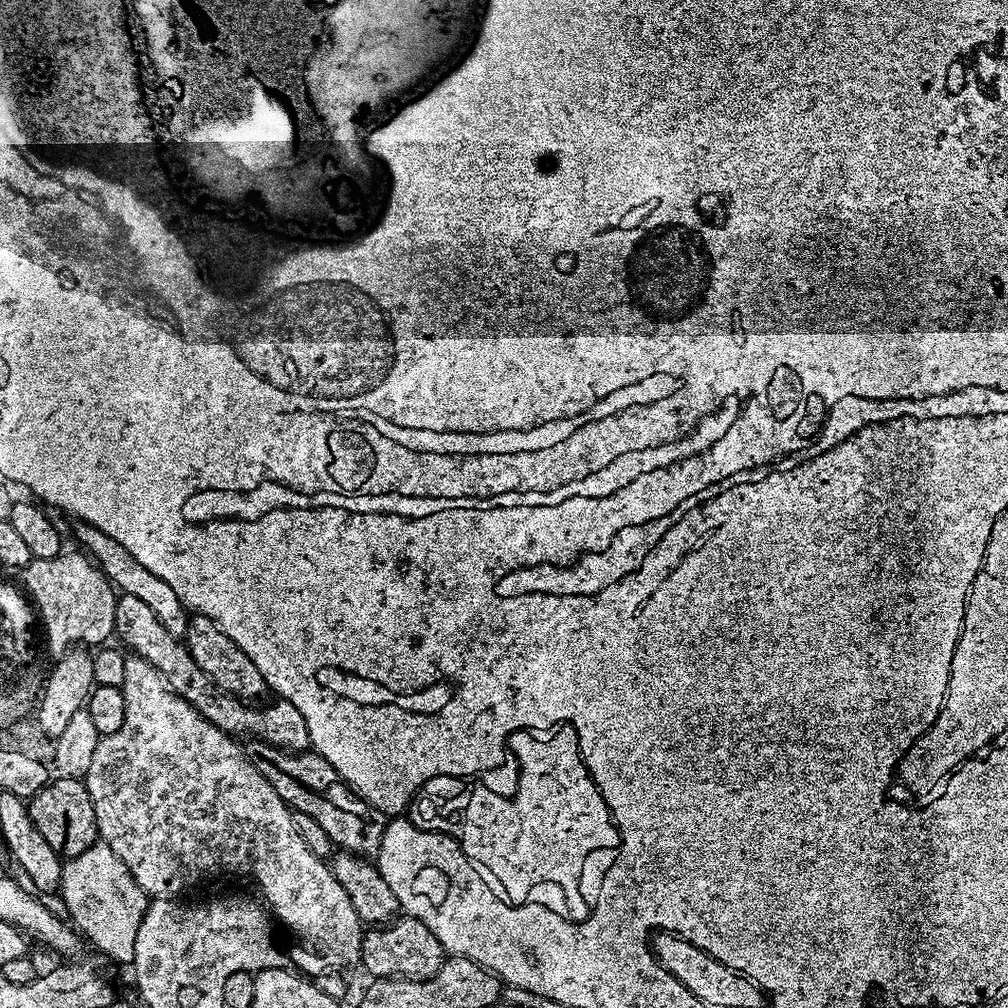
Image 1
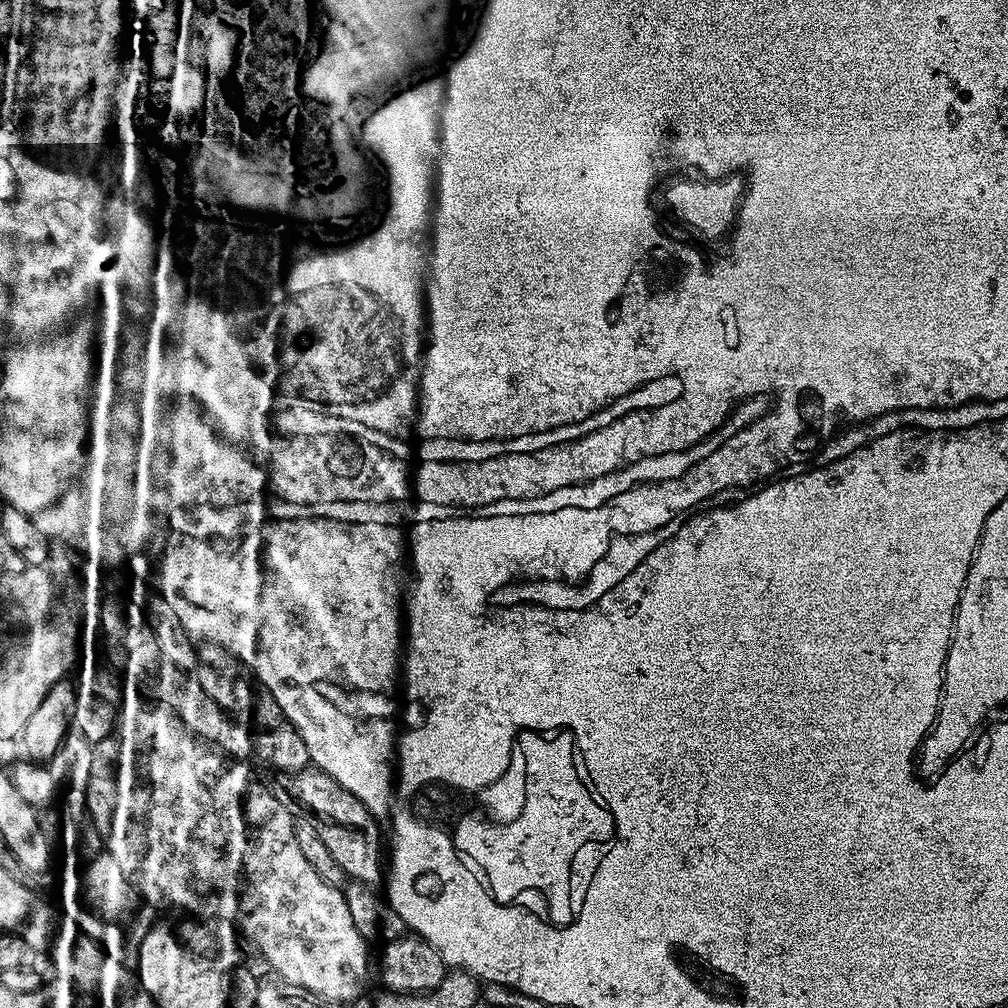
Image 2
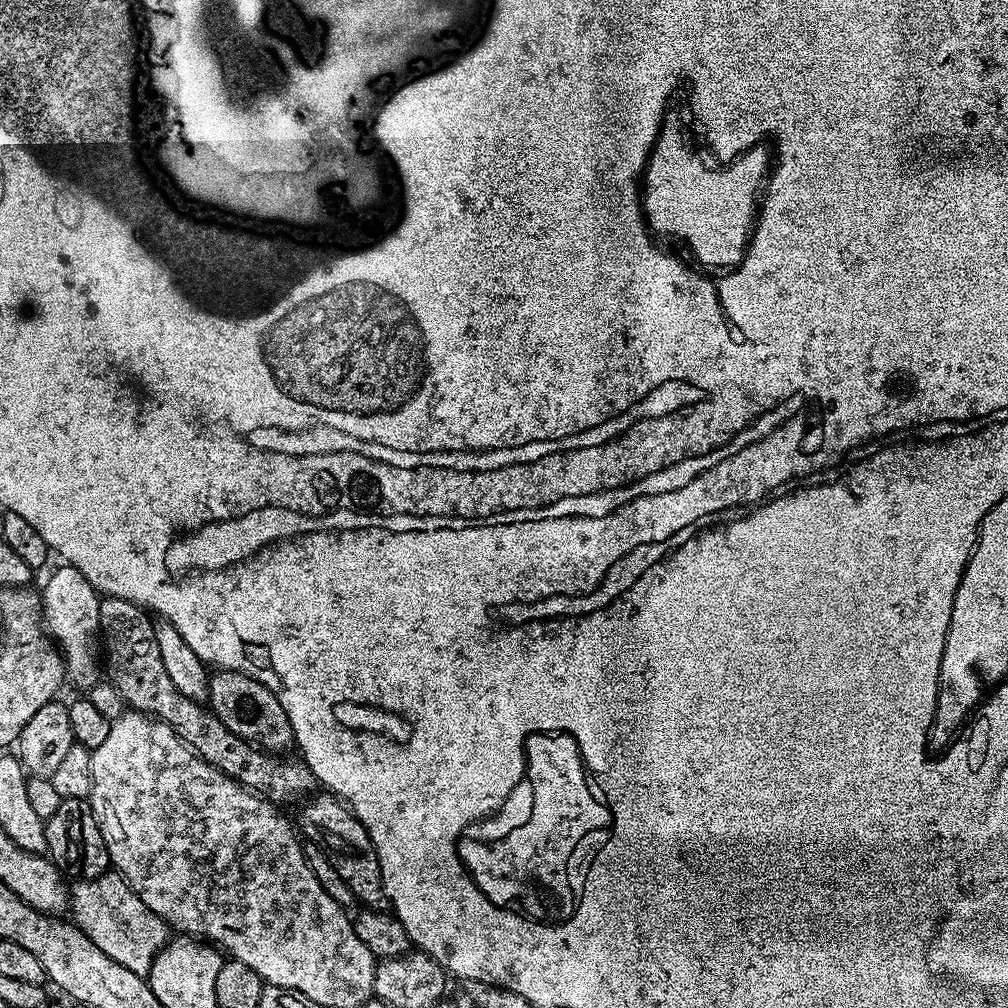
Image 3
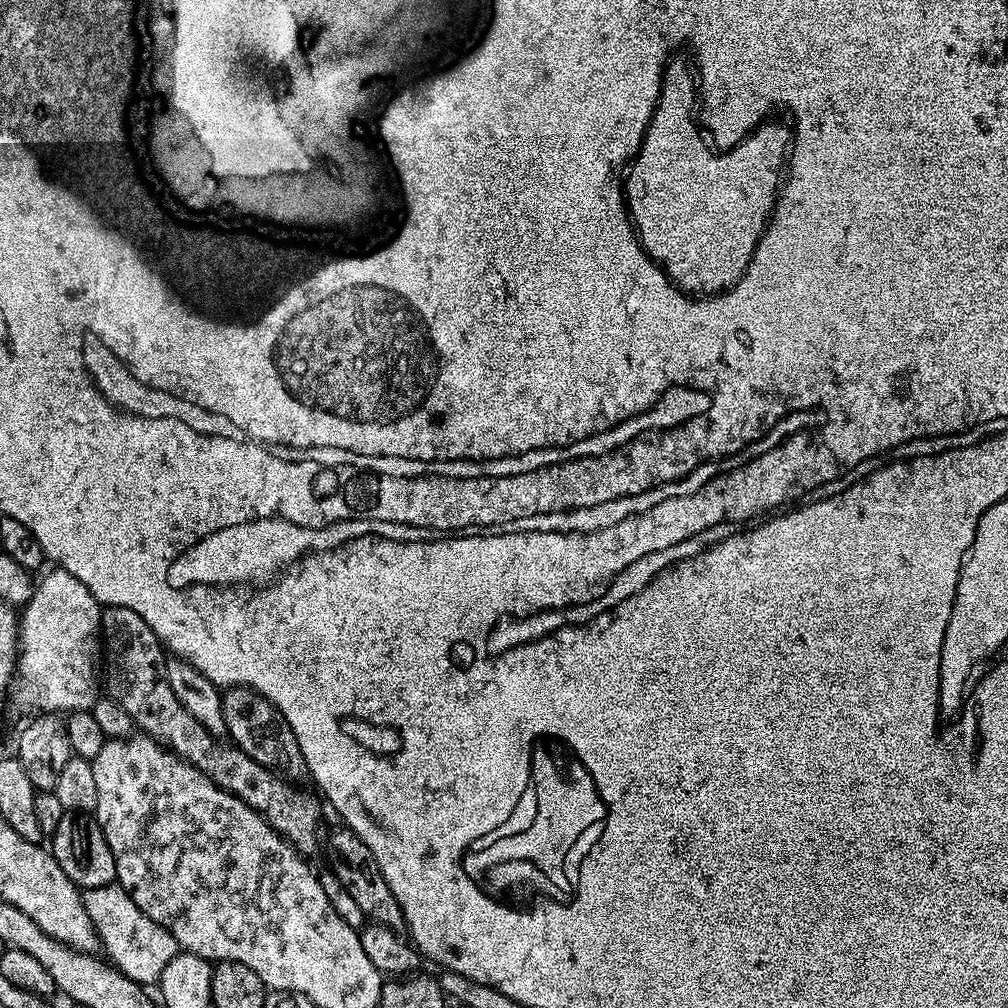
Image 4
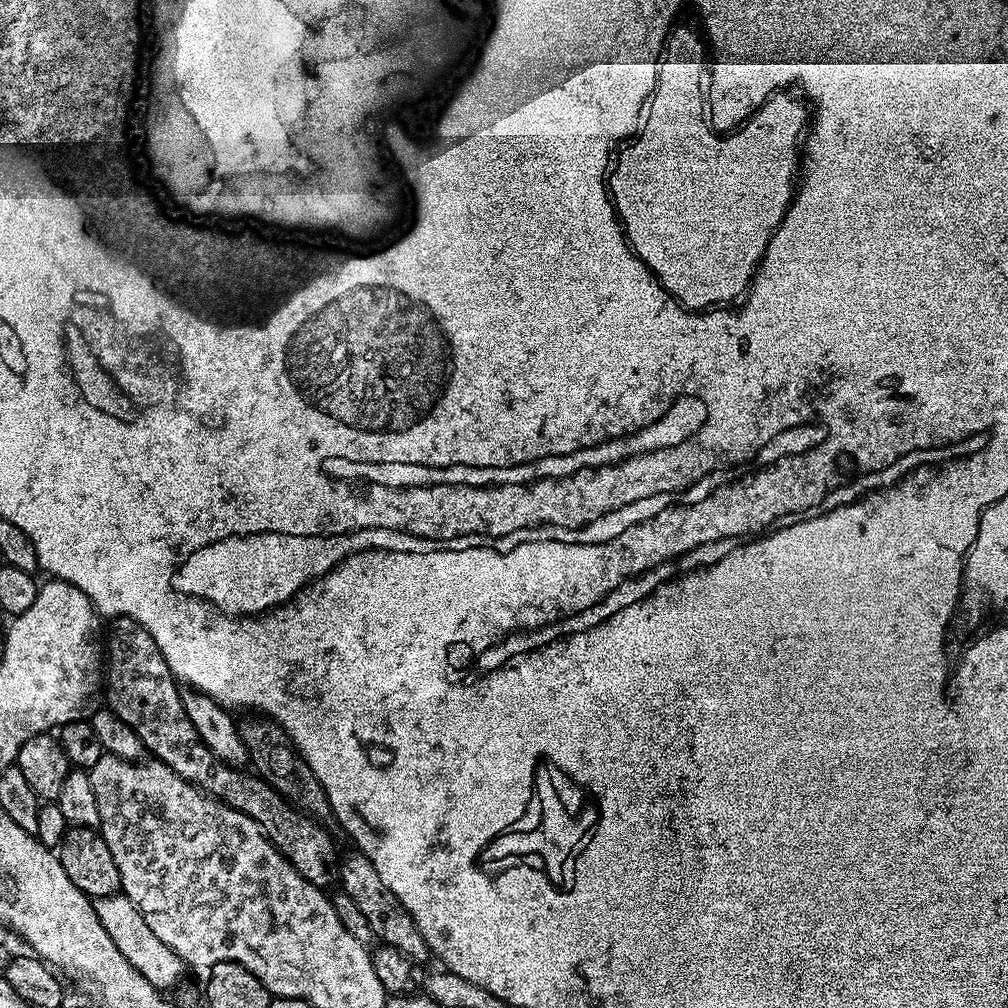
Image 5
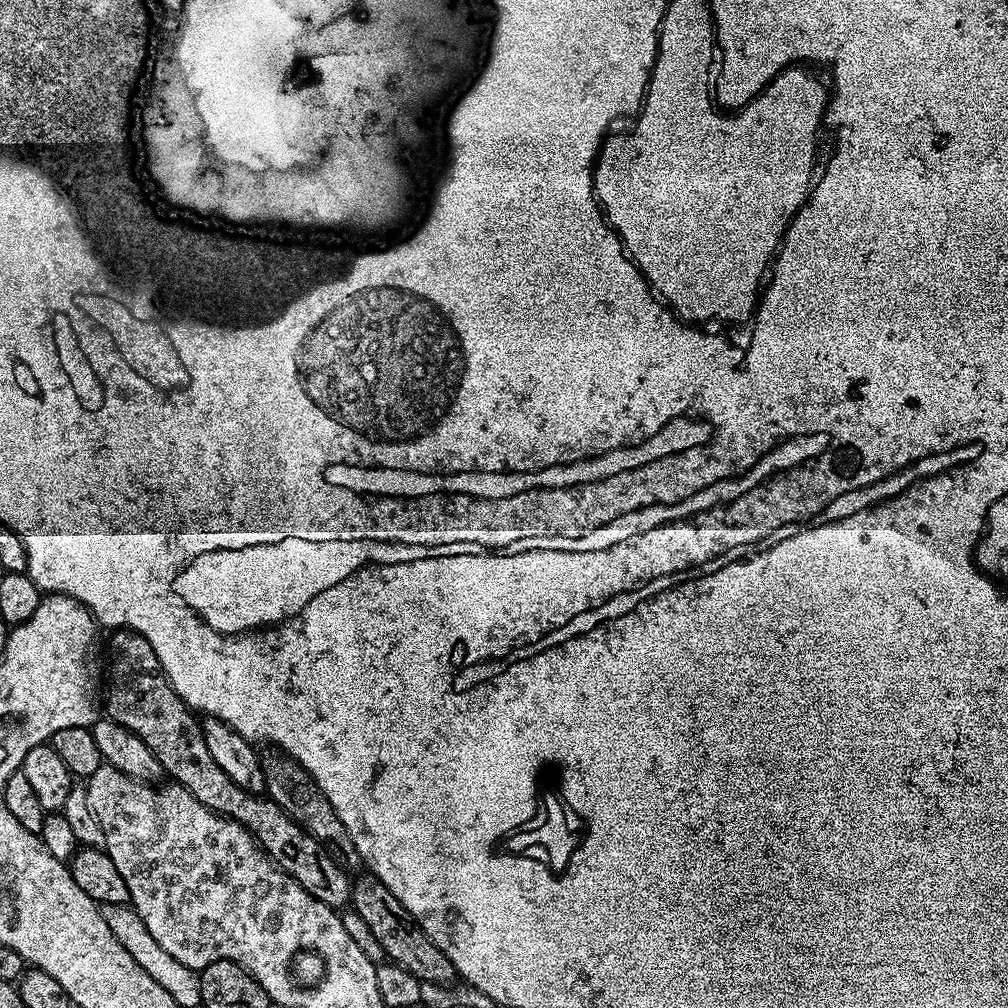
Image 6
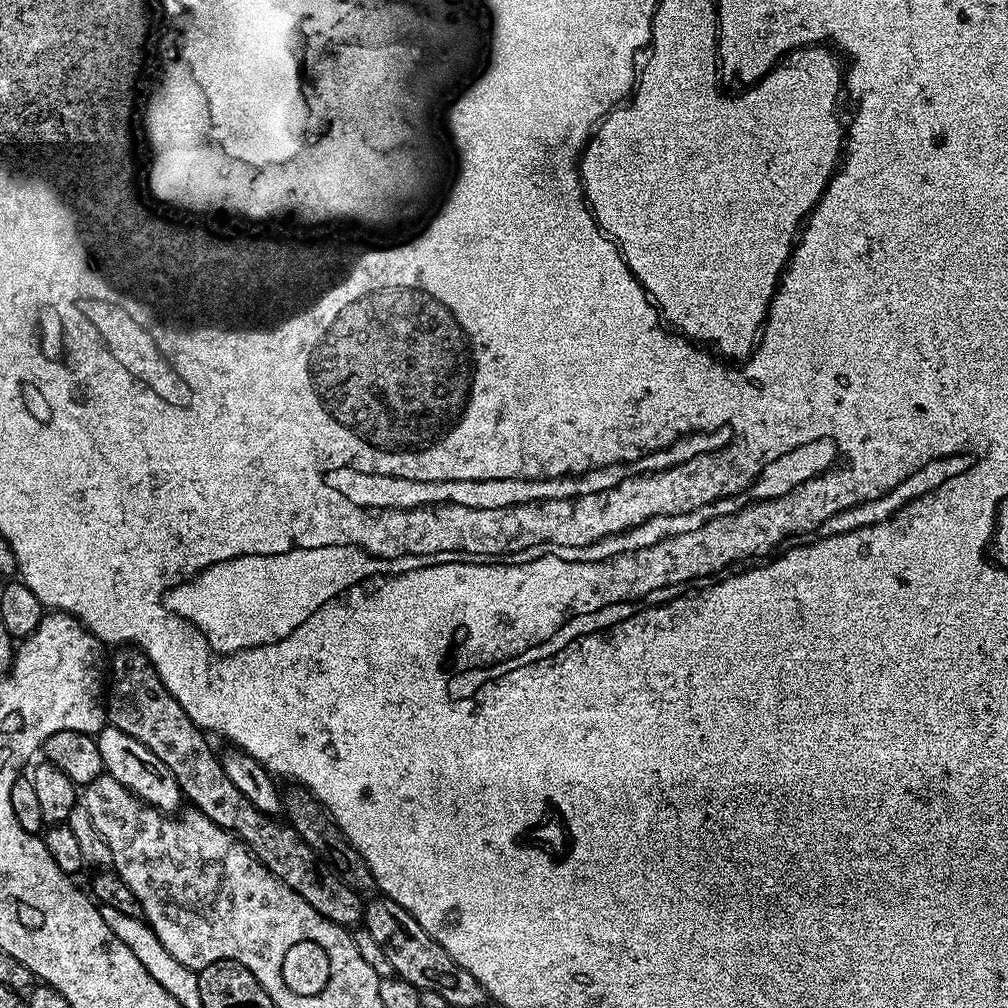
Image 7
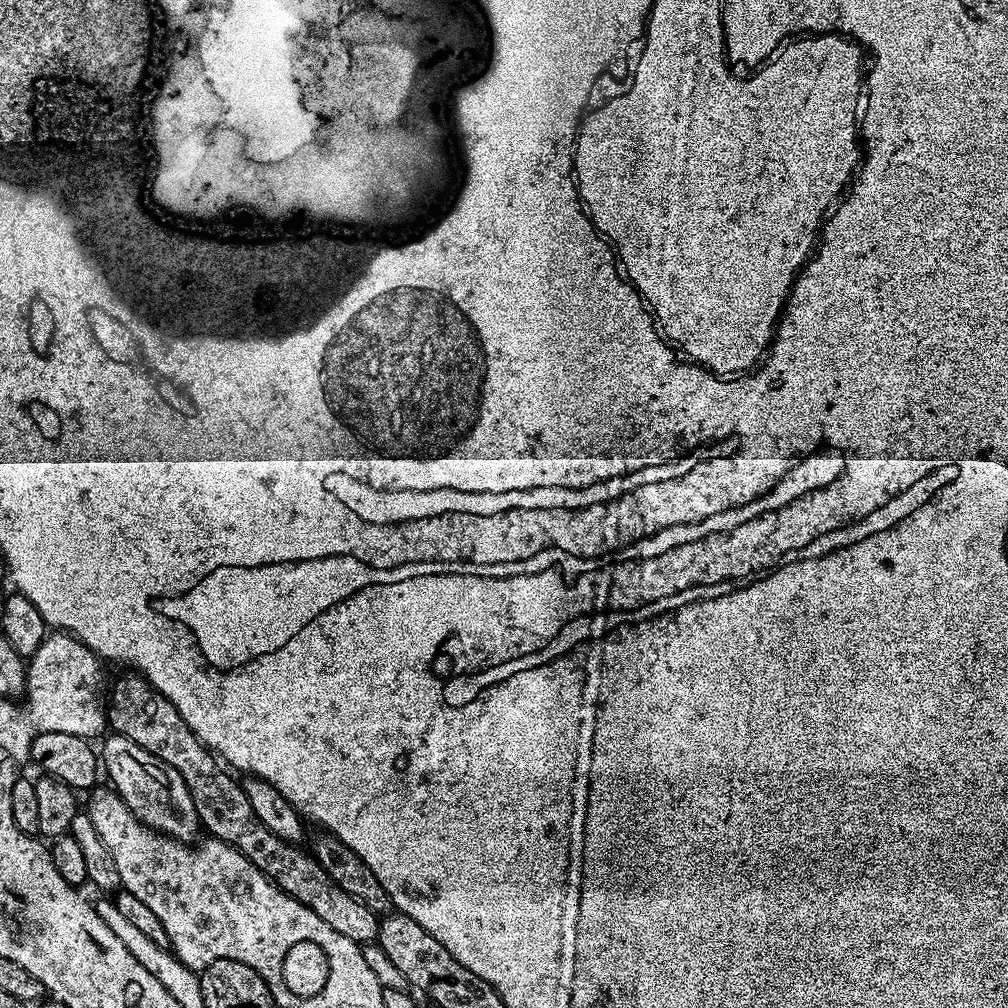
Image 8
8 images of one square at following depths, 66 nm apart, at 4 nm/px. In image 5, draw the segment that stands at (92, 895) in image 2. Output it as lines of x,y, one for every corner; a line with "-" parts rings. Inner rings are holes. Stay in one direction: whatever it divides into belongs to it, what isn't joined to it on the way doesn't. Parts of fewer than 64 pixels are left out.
117,894
97,899
95,906
98,922
102,922
102,927
106,934
110,934
114,946
122,950
126,962
130,962
130,966
134,966
134,970
138,970
138,974
142,974
142,978
150,982
150,986
169,990
168,988
175,989
181,983
179,980
183,978
184,972
186,973
184,960
178,958
178,954
174,954
174,950
170,950
166,942
161,942
154,935
154,930
150,930
150,926
146,926
146,918
138,910
138,906
134,906
134,902
130,902
123,894

